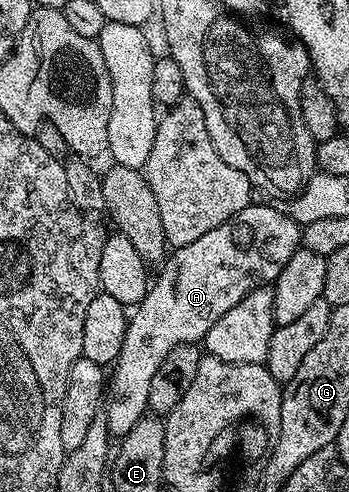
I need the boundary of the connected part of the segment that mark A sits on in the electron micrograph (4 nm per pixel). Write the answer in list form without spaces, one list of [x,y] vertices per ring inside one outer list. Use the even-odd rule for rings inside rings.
[[[252,204],[237,212],[237,216],[225,220],[225,224],[217,224],[213,232],[205,232],[205,236],[193,240],[193,244],[174,247],[158,267],[159,275],[156,278],[154,275],[147,294],[127,319],[125,344],[121,344],[121,352],[105,387],[107,433],[112,436],[127,434],[137,420],[145,417],[148,413],[149,380],[153,380],[157,368],[161,368],[161,360],[165,360],[175,346],[186,342],[202,343],[209,328],[213,328],[213,324],[217,324],[217,320],[221,320],[221,316],[225,316],[225,312],[236,306],[255,286],[274,284],[277,276],[281,276],[281,268],[289,264],[289,256],[293,256],[300,246],[301,228],[287,213],[271,206]]]

